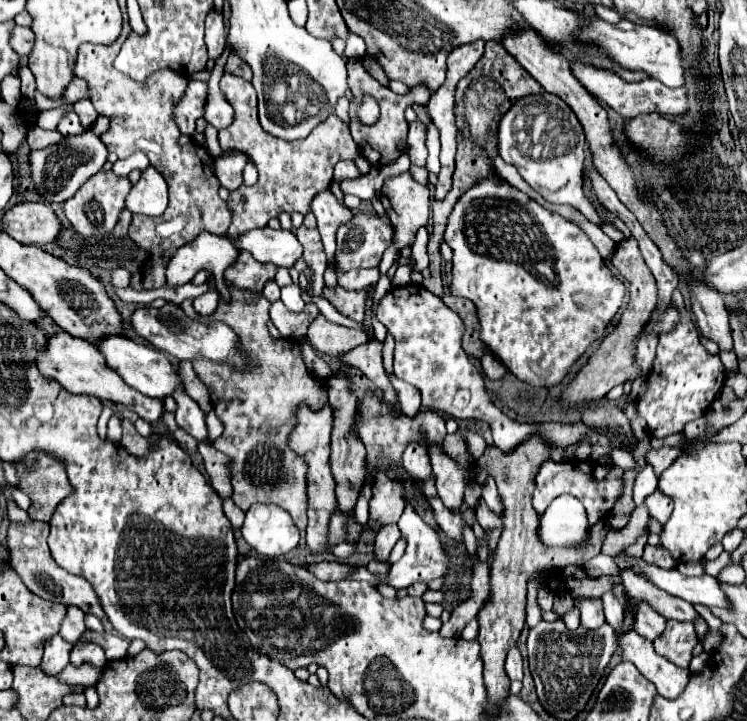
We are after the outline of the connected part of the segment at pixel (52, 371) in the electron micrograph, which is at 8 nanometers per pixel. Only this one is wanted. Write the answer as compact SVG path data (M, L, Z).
M60 332L60 334L48 338L48 348L38 352L38 370L44 376L50 376L56 382L60 382L68 392L88 394L88 396L96 396L100 400L124 404L132 412L136 412L142 420L146 420L148 424L154 424L162 416L162 410L164 410L162 400L142 396L138 390L130 388L122 380L122 376L118 376L118 372L114 372L106 364L106 358L102 356L102 352L98 352L98 348L94 344L90 344L86 340L78 340L74 336L68 336L66 332Z

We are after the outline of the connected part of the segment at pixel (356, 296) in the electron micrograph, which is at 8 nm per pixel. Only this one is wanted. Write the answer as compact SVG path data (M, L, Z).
M324 286L322 296L346 318L352 318L354 322L362 322L364 318L364 306L366 306L366 292L352 292L352 290L344 290L340 286L336 288L328 288Z

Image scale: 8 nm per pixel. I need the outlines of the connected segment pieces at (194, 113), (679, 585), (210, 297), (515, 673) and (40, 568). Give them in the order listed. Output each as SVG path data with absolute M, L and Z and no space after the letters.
M190 80L182 100L174 106L174 122L184 136L192 136L196 130L196 120L204 114L206 104L206 84Z
M642 558L632 560L632 570L644 574L652 584L658 588L670 592L672 596L678 596L690 604L702 604L708 608L730 608L730 602L726 594L722 592L720 584L712 576L684 576L678 570L662 570L658 566L646 564Z
M210 290L210 292L194 298L194 310L196 310L200 316L208 318L208 316L212 316L212 312L218 308L218 302L220 302L220 294L218 294L216 290L214 290L214 292Z
M512 648L510 650L510 664L506 664L506 674L510 680L522 680L522 672L524 672L522 656L520 656L518 648Z
M36 520L10 522L8 536L6 536L8 550L10 550L10 566L22 578L26 588L30 592L34 592L36 596L42 596L46 600L54 600L54 602L60 602L60 604L66 604L66 606L74 604L86 614L106 618L92 586L82 576L70 574L64 568L60 568L58 564L54 564L54 560L50 556L50 550L48 550L48 544L46 544L46 538L48 538L48 524L46 522L36 522Z

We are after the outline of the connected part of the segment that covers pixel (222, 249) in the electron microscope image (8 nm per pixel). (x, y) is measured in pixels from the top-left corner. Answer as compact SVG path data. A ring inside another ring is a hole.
M202 232L188 246L182 246L166 266L166 286L176 288L194 278L198 270L210 270L216 278L216 286L226 302L230 301L230 292L225 285L224 270L234 264L238 258L236 248L226 242L224 236L214 236Z

